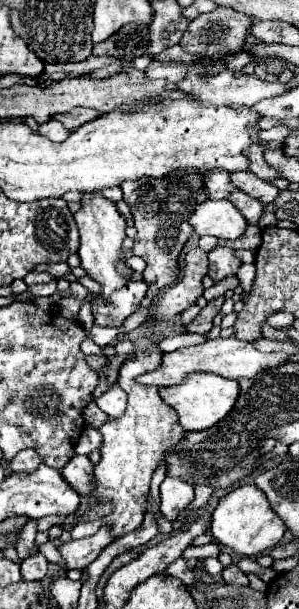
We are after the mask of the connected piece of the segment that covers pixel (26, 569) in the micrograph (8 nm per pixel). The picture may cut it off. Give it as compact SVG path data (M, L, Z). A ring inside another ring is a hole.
M38 552L38 554L28 556L20 564L20 568L22 568L22 578L24 580L42 580L44 574L46 574L46 570L48 570L48 560L46 560L44 554Z

